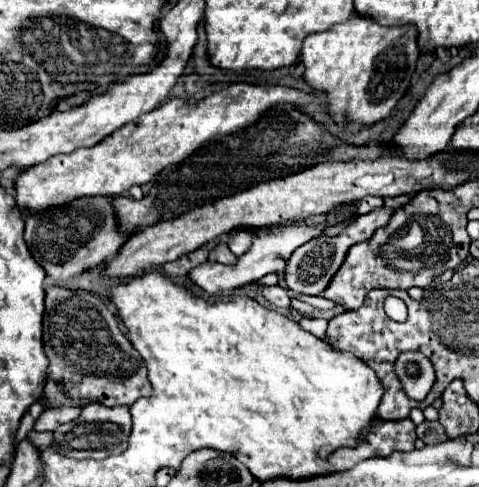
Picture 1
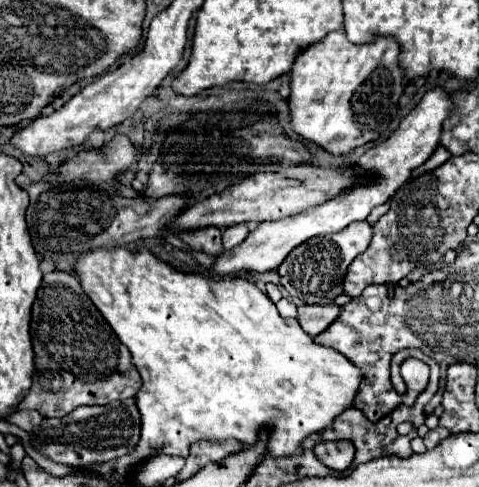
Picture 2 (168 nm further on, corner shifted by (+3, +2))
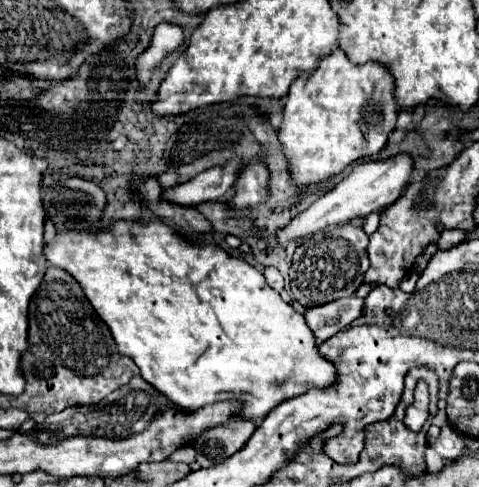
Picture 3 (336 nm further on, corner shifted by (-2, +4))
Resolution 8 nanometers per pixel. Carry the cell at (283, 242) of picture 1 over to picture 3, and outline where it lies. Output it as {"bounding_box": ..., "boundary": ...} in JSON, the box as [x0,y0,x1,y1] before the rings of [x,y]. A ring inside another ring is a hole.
{"bounding_box":[276,154,414,244],"boundary":[[[396,154],[396,158],[386,158],[386,160],[368,160],[358,164],[344,180],[340,180],[332,190],[328,190],[324,196],[320,196],[310,208],[294,216],[284,228],[276,232],[276,242],[278,244],[288,244],[298,238],[308,240],[314,234],[318,234],[324,228],[344,224],[348,220],[356,218],[366,218],[374,210],[388,208],[396,198],[400,198],[404,186],[408,184],[408,178],[412,174],[414,166],[404,158],[404,154]]]}

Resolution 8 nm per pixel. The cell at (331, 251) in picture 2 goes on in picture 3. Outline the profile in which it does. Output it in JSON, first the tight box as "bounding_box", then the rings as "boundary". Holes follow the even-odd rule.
{"bounding_box":[290,224,368,308],"boundary":[[[344,224],[318,232],[308,242],[300,244],[294,252],[290,266],[290,290],[292,298],[304,308],[328,304],[346,296],[352,296],[362,284],[364,272],[368,270],[368,234],[360,226]]]}

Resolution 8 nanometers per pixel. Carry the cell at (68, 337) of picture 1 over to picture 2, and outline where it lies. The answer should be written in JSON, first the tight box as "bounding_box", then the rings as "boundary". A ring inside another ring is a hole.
{"bounding_box":[17,272,141,418],"boundary":[[[49,272],[37,290],[37,298],[31,310],[31,340],[35,352],[35,376],[31,392],[23,398],[17,408],[37,410],[45,418],[61,418],[73,412],[77,406],[111,404],[115,400],[127,400],[135,396],[141,388],[141,376],[131,364],[129,350],[119,342],[111,326],[105,322],[101,312],[83,292],[77,276],[67,272]]]}

